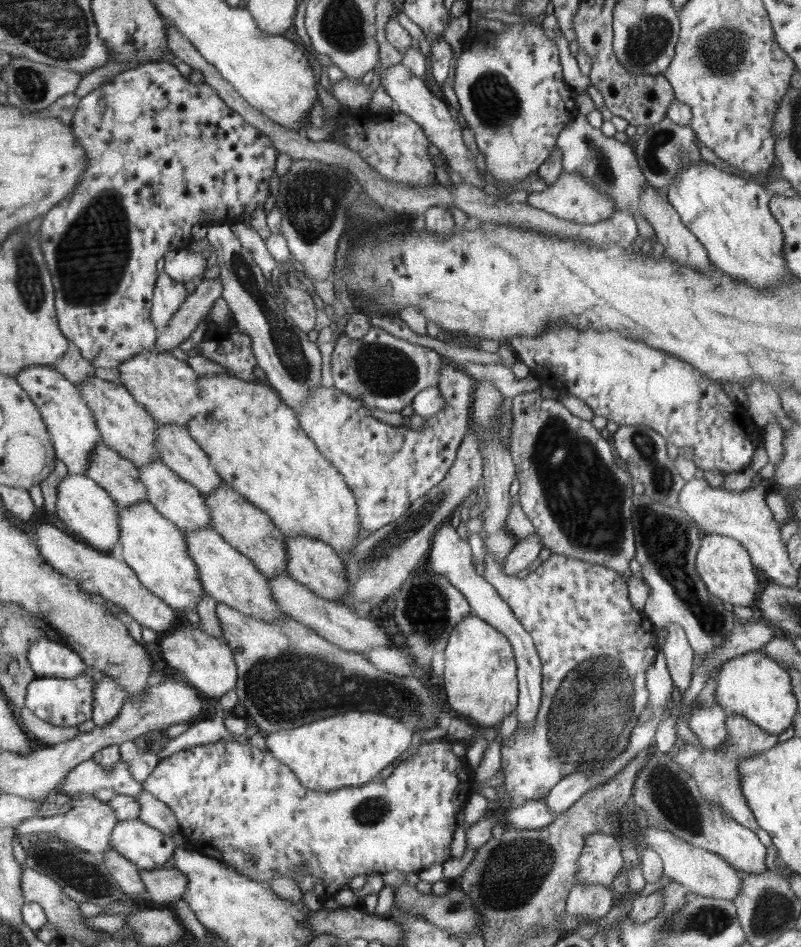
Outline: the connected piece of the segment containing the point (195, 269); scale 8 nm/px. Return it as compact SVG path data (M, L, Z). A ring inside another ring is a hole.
M187 249L168 251L164 271L177 281L192 280L196 276L204 278L206 261L202 253L191 253Z

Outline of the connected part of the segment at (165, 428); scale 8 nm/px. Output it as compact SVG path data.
M159 423L157 426L156 447L162 462L169 465L174 472L177 472L179 477L186 479L190 484L196 486L204 496L224 483L216 469L210 464L208 453L193 439L189 429L184 425L179 425L178 423Z

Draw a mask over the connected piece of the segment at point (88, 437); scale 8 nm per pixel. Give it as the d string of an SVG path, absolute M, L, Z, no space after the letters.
M35 364L24 367L14 378L29 393L33 403L37 405L38 412L41 412L52 437L56 456L67 466L68 475L85 474L91 454L101 440L101 432L97 429L92 409L86 404L76 384L51 365Z

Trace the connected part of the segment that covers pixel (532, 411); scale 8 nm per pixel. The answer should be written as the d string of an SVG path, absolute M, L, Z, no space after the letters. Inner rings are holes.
M526 391L516 395L511 403L511 413L513 414L514 422L510 429L509 450L515 464L516 476L520 482L520 504L526 517L532 522L537 535L539 536L543 547L547 548L552 554L558 554L573 559L580 559L592 565L600 565L605 568L610 568L622 578L632 577L630 570L630 561L635 558L635 537L634 528L632 525L632 505L633 505L633 479L628 470L623 470L615 463L616 453L612 452L612 446L606 438L600 435L600 431L592 425L592 421L580 419L578 416L572 415L568 408L564 407L563 403L558 399L544 399L540 396L540 391Z

